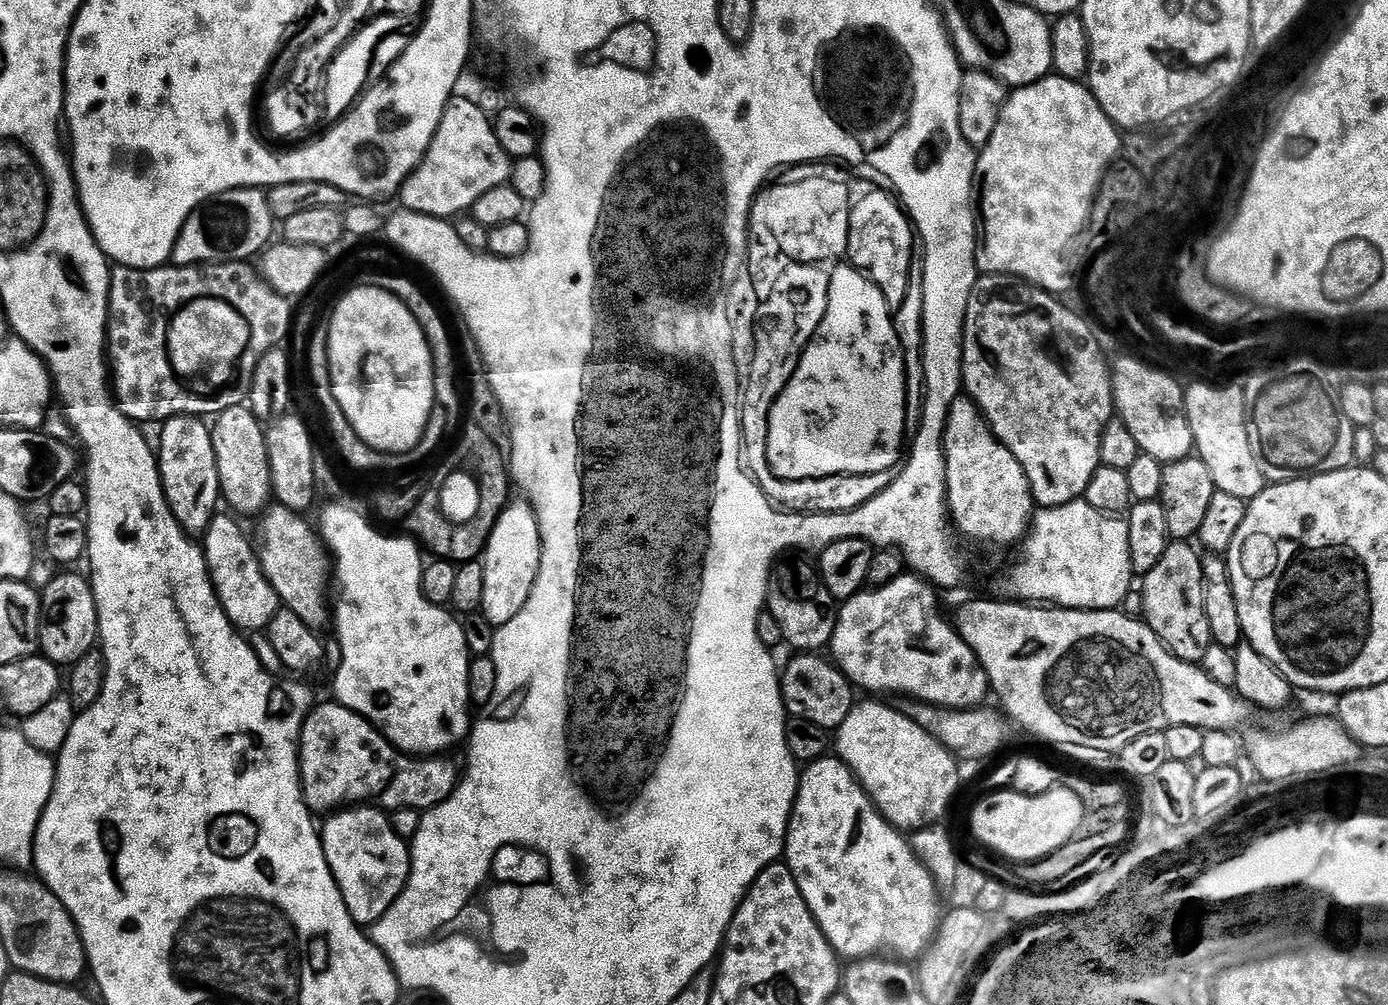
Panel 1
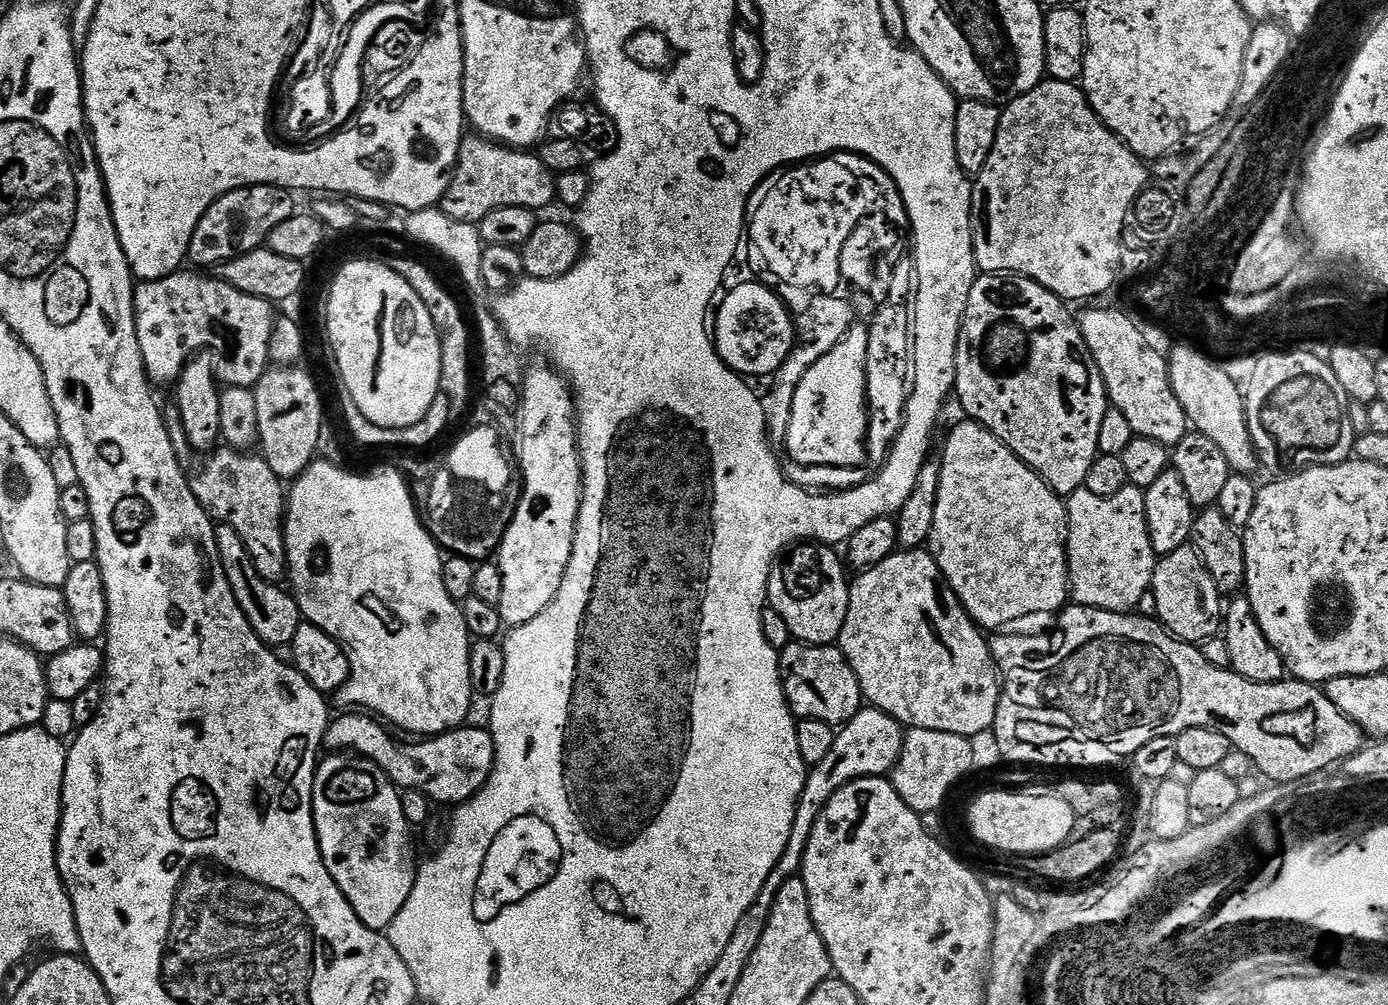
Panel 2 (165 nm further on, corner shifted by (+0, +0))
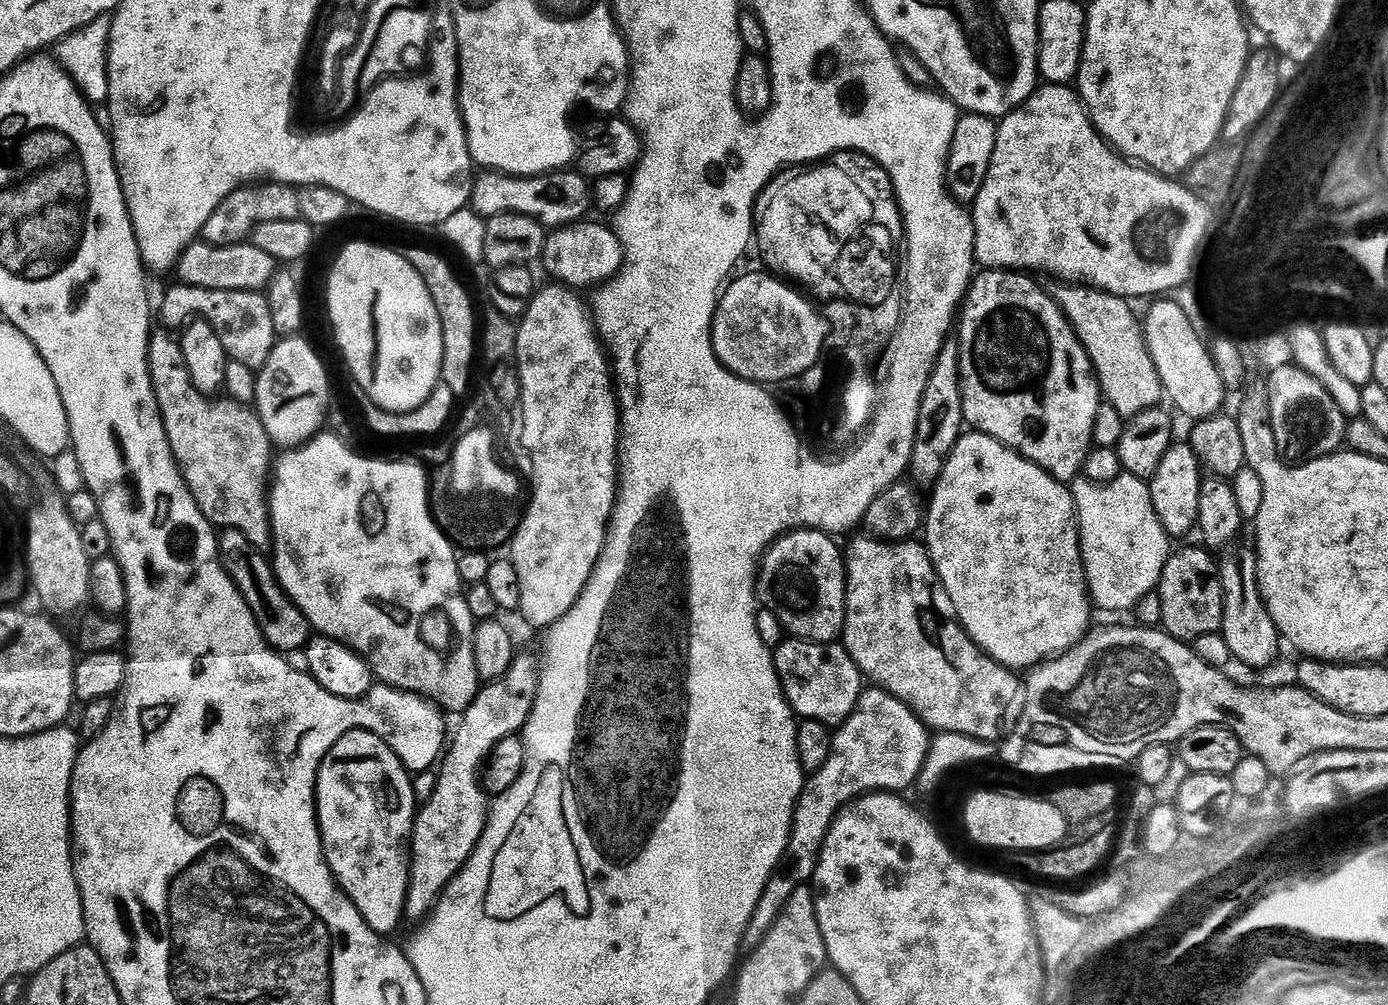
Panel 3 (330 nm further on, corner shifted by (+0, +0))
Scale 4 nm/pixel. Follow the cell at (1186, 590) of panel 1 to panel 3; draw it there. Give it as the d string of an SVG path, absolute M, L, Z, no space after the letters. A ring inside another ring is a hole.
M1207 547L1180 548L1169 555L1162 570L1158 597L1160 596L1160 620L1163 631L1169 632L1175 640L1191 642L1202 638L1202 634L1214 634L1224 627L1224 595L1220 581L1220 565L1217 557Z

